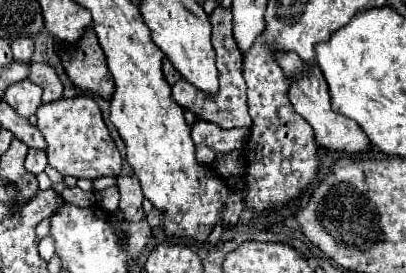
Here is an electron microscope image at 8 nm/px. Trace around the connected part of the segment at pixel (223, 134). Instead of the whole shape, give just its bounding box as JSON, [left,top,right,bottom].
[192,119,250,153]

